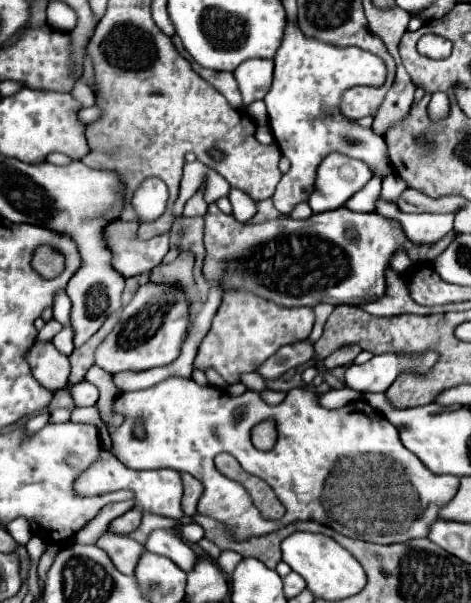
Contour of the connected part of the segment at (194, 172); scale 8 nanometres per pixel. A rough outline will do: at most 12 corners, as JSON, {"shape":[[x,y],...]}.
{"shape":[[193,161],[183,167],[179,199],[185,203],[203,191],[207,203],[227,197],[229,183],[211,167]]}

